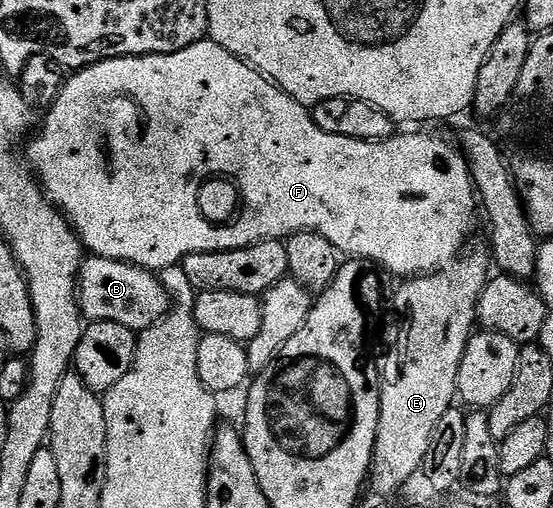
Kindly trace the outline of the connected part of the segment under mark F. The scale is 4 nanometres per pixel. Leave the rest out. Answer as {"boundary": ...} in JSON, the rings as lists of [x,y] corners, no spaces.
{"boundary":[[[211,39],[194,43],[177,53],[115,57],[87,65],[65,80],[47,113],[40,134],[31,138],[32,146],[27,157],[31,168],[38,174],[45,197],[64,214],[80,237],[80,244],[91,256],[129,261],[140,269],[161,271],[171,265],[179,266],[185,257],[195,253],[225,253],[231,249],[245,249],[257,241],[279,241],[295,233],[317,233],[322,239],[334,243],[334,247],[349,258],[371,261],[385,274],[411,279],[435,273],[461,256],[464,240],[472,233],[476,209],[478,213],[478,189],[476,193],[472,186],[474,178],[467,156],[459,153],[446,138],[436,133],[404,133],[385,141],[359,141],[346,139],[346,135],[330,135],[314,123],[309,106],[295,101],[289,93],[283,93],[273,81],[267,81],[259,71]]]}

